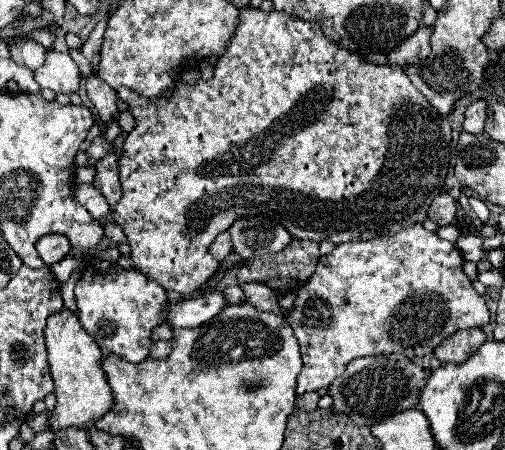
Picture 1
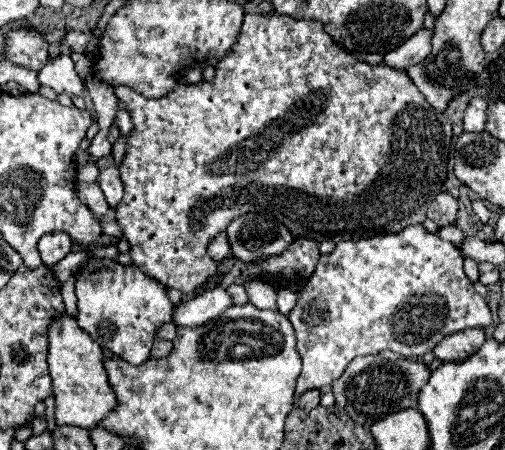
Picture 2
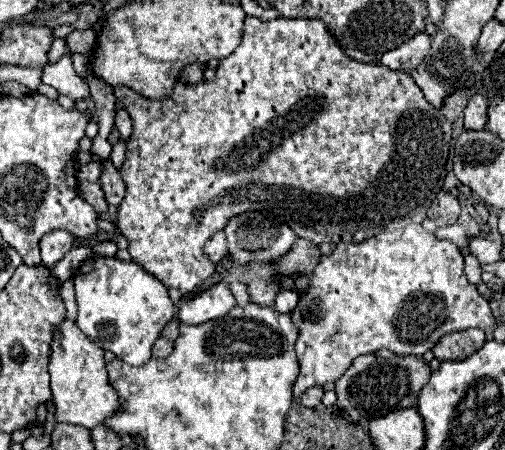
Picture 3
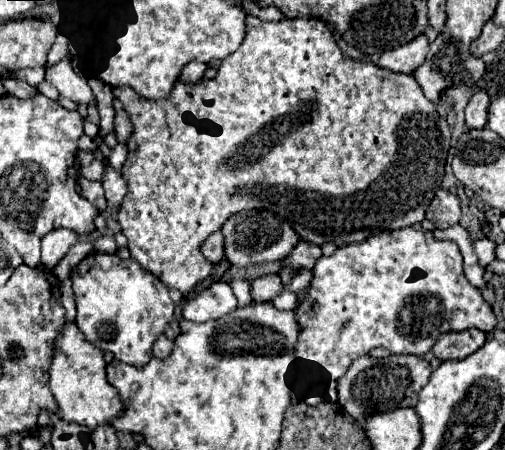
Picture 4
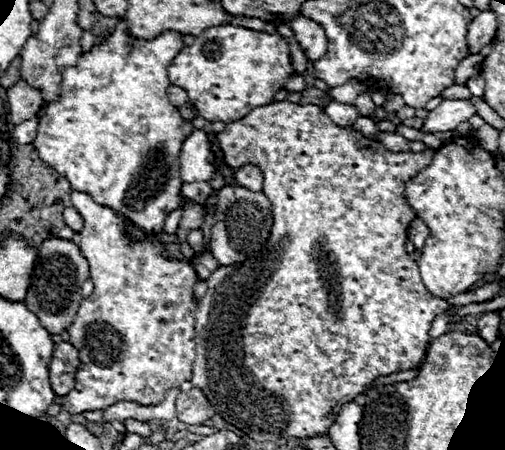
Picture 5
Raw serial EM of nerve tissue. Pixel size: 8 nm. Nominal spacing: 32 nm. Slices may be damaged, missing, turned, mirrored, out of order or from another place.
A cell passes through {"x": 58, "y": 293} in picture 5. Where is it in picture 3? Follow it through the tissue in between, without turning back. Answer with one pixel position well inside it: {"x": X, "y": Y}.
{"x": 373, "y": 386}

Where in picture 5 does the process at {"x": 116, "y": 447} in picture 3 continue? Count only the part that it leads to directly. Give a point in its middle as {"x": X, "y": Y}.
{"x": 107, "y": 3}

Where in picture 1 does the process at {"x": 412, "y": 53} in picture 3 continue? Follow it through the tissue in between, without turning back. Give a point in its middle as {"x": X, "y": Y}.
{"x": 417, "y": 49}

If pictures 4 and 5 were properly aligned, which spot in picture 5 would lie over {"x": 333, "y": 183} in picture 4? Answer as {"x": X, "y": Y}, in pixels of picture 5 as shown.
{"x": 260, "y": 315}

